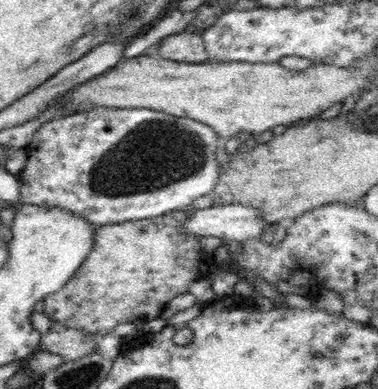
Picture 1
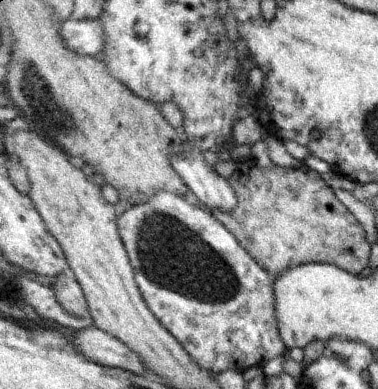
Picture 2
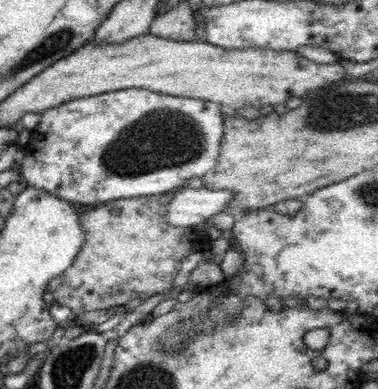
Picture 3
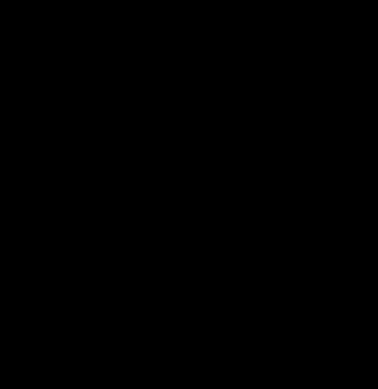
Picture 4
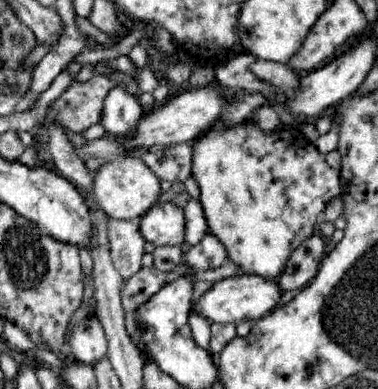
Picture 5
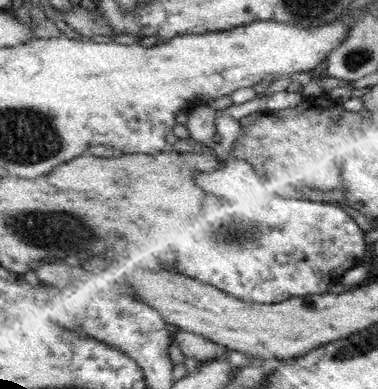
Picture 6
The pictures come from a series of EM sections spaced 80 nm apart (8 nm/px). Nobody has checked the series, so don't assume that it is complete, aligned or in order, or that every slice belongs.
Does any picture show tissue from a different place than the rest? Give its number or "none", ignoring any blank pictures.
5

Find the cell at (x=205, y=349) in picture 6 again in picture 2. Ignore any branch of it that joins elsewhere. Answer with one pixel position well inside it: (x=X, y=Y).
(x=69, y=292)

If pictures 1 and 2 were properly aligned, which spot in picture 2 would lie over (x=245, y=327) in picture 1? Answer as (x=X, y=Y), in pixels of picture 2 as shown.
(x=276, y=86)

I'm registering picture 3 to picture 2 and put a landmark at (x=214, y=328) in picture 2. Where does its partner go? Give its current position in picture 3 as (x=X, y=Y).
(x=82, y=130)

